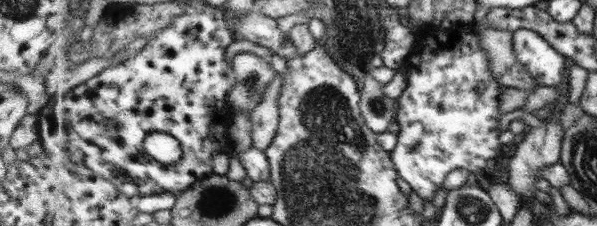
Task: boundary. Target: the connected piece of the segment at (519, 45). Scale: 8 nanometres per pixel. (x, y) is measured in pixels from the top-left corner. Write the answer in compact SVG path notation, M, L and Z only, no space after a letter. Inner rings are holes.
M537 31L513 32L513 46L516 59L539 85L554 87L568 79L570 59L556 51Z

